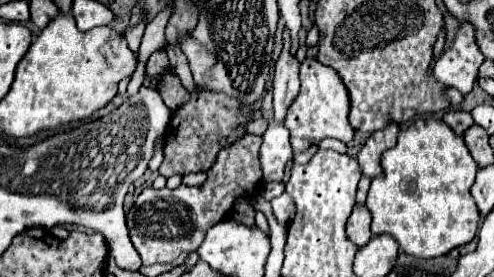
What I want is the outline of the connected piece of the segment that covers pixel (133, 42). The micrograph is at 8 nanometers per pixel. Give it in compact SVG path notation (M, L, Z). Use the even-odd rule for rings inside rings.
M140 22L136 25L135 28L128 30L124 37L127 41L129 48L134 52L135 56L138 58L139 45L145 30L146 24Z

